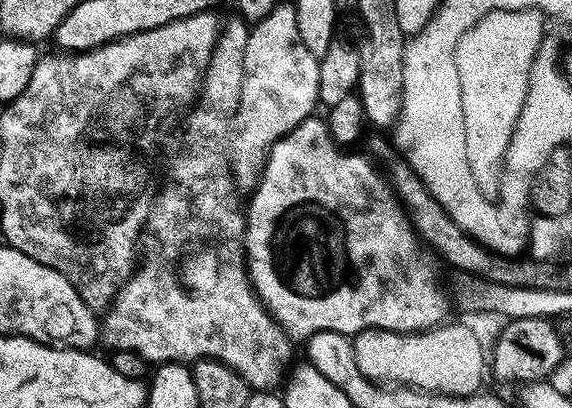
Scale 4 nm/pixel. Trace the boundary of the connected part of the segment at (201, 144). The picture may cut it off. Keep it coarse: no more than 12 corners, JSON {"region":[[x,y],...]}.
{"region":[[249,23],[222,24],[145,250],[101,319],[148,364],[275,391],[233,170]]}

